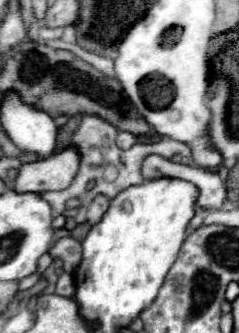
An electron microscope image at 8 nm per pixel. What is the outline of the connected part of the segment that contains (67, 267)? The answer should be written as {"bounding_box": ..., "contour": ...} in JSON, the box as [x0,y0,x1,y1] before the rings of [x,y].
{"bounding_box":[50,237,82,273],"contour":[[[64,237],[64,239],[56,241],[56,245],[50,249],[50,255],[62,259],[64,271],[72,273],[82,261],[82,245],[80,245],[80,241],[76,241],[72,237]]]}

